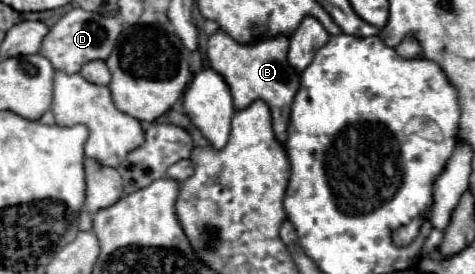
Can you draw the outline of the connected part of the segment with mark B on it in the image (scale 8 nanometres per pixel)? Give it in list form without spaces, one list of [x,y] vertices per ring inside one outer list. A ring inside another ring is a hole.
[[[224,30],[212,34],[206,42],[206,54],[210,60],[210,66],[220,72],[230,86],[234,108],[244,110],[254,100],[262,100],[268,104],[272,112],[272,128],[278,138],[278,142],[286,144],[286,128],[290,118],[290,106],[296,96],[296,90],[300,88],[300,74],[288,66],[286,54],[288,54],[288,38],[260,38],[252,44],[240,44],[234,42]]]

